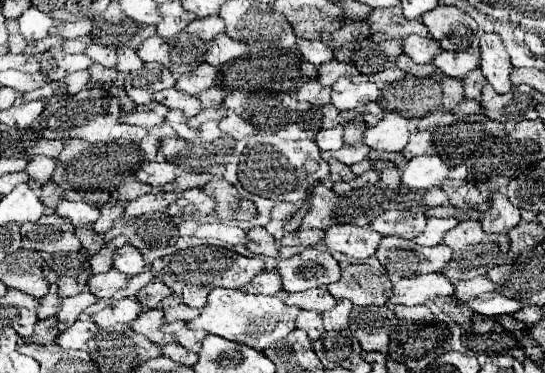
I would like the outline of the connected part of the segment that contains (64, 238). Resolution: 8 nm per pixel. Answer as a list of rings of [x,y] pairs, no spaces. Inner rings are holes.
[[[44,214],[34,224],[22,224],[22,248],[38,252],[78,252],[80,242],[74,236],[74,226],[52,214]]]

